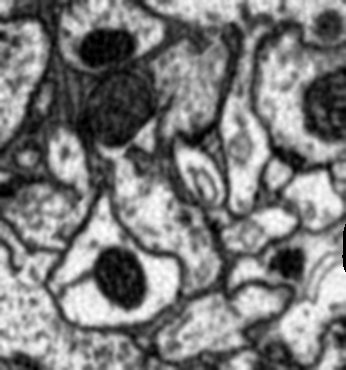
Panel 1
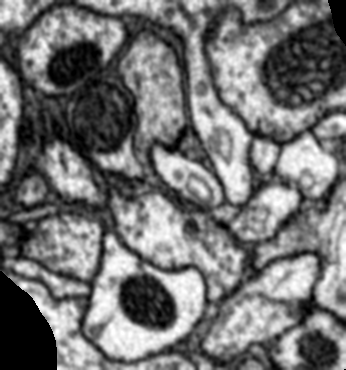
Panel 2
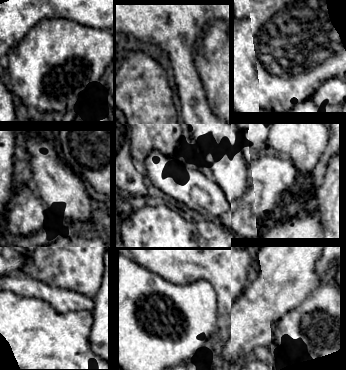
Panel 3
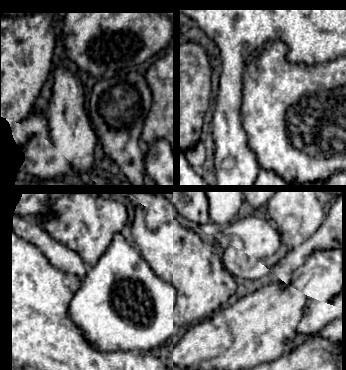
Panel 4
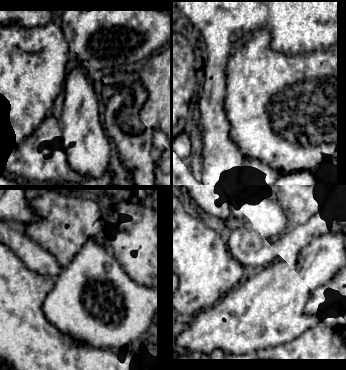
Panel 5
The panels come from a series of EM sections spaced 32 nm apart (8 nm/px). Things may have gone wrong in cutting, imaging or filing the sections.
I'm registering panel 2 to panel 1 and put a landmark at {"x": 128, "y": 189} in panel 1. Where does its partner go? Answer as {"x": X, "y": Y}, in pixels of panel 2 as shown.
{"x": 126, "y": 215}

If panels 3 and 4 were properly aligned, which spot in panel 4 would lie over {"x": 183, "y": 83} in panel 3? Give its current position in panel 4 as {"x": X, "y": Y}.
{"x": 226, "y": 86}

